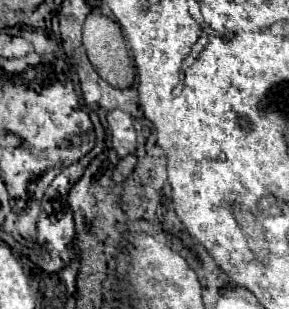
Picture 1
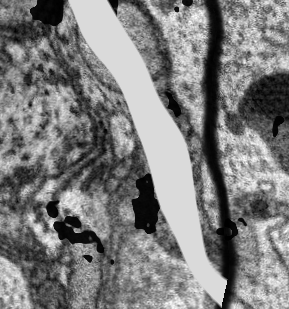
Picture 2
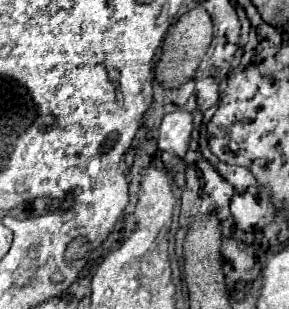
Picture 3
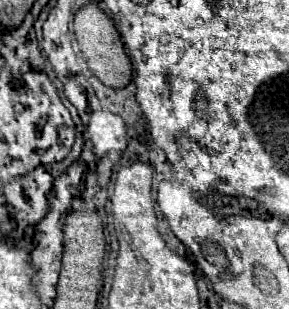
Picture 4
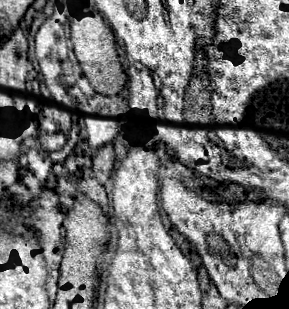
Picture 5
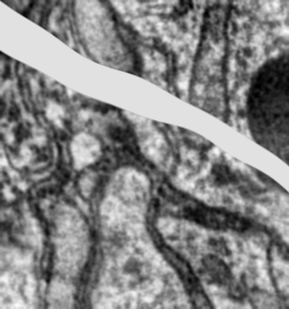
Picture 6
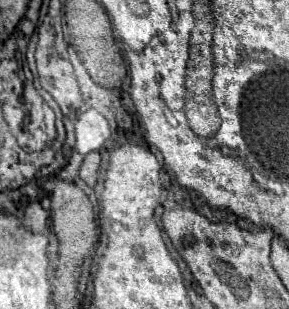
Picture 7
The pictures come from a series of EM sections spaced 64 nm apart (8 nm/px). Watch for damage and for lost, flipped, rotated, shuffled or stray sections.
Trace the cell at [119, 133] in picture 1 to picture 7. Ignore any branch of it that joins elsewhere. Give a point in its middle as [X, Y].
[92, 131]

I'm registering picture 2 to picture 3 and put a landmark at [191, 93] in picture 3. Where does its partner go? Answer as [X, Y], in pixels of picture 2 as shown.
[102, 96]

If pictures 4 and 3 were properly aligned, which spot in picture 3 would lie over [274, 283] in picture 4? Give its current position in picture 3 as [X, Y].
[14, 283]

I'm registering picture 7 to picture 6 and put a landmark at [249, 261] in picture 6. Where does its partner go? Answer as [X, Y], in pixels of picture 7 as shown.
[255, 252]

